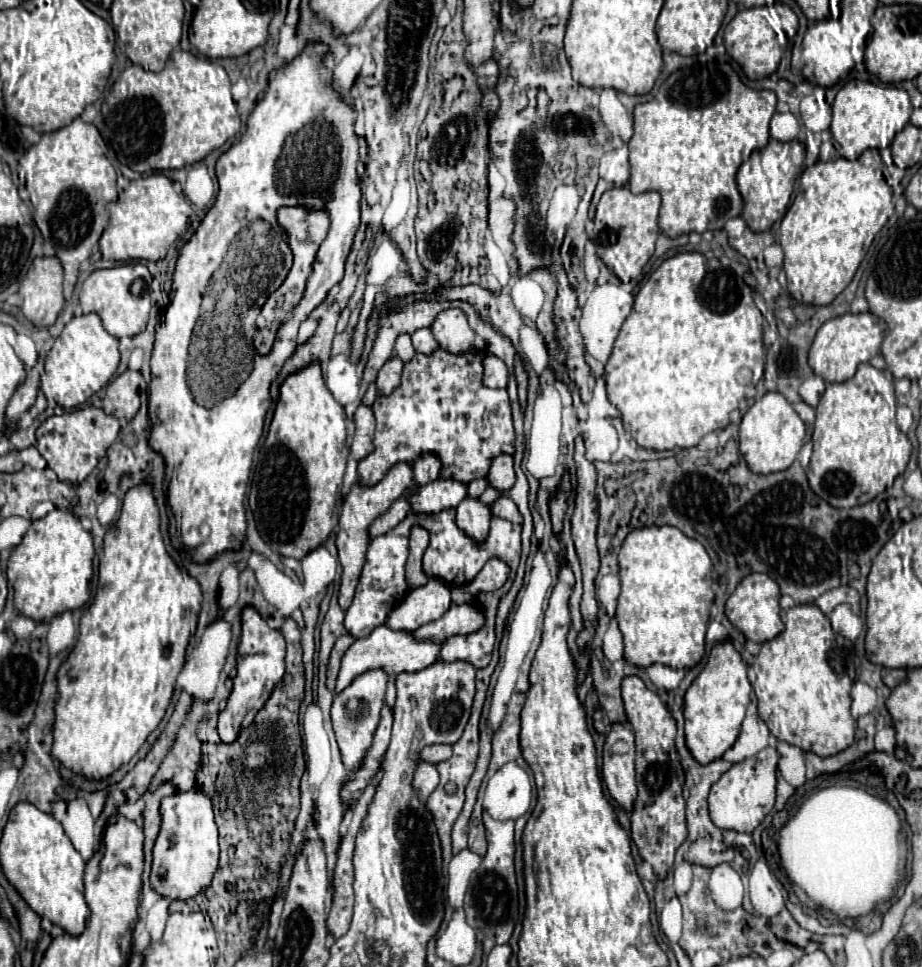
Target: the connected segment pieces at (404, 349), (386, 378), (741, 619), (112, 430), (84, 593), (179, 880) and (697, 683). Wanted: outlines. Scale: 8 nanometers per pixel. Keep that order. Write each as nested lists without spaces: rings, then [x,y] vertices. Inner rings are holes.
[[[401,334],[401,336],[397,338],[397,342],[395,342],[395,352],[397,352],[397,356],[399,356],[403,362],[407,362],[407,360],[411,360],[411,356],[415,356],[411,338],[409,338],[407,334]]]
[[[397,356],[381,368],[377,382],[375,382],[381,396],[389,396],[401,384],[401,370],[403,370],[403,362]]]
[[[749,574],[741,580],[741,584],[735,588],[735,592],[729,596],[725,604],[725,616],[729,622],[743,632],[743,636],[751,642],[763,644],[767,640],[773,640],[779,632],[783,632],[783,622],[779,618],[779,586],[775,580],[771,580],[767,574]]]
[[[85,406],[77,408],[73,412],[65,412],[61,416],[47,418],[37,428],[37,450],[47,460],[47,466],[57,474],[61,482],[81,484],[87,474],[97,466],[99,458],[105,456],[107,448],[113,444],[113,440],[119,434],[119,422],[117,418],[105,414],[101,408]]]
[[[55,508],[45,518],[33,520],[27,534],[23,536],[23,542],[17,548],[13,548],[11,558],[7,562],[7,578],[15,592],[17,612],[35,622],[45,622],[65,610],[81,608],[91,598],[89,582],[93,578],[93,556],[95,556],[93,538],[87,530],[83,530],[79,518],[75,518],[71,512]]]
[[[201,790],[177,792],[161,800],[161,832],[153,848],[151,886],[173,900],[189,900],[211,884],[217,870],[219,846],[211,800]]]
[[[729,642],[713,646],[707,666],[701,670],[701,674],[693,680],[693,684],[685,692],[685,706],[683,706],[685,742],[691,756],[699,764],[705,766],[711,760],[721,758],[723,752],[735,744],[749,702],[751,702],[751,684],[747,680],[747,666],[743,664],[739,652]]]

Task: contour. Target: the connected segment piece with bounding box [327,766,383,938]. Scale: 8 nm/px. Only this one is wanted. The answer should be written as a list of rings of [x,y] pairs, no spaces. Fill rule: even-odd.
[[[379,766],[379,772],[377,772],[377,774],[371,778],[371,784],[369,784],[369,786],[365,788],[365,792],[359,796],[359,802],[353,806],[353,818],[351,818],[349,830],[347,830],[347,834],[345,834],[345,838],[343,838],[343,841],[341,842],[340,848],[338,850],[338,859],[332,880],[334,893],[332,896],[331,912],[329,912],[329,918],[327,918],[327,928],[329,928],[329,932],[331,932],[335,938],[341,938],[341,936],[347,932],[347,928],[349,928],[349,922],[351,922],[351,914],[353,914],[355,900],[353,889],[353,853],[355,849],[355,836],[357,836],[357,832],[359,832],[359,828],[361,828],[361,822],[363,822],[363,820],[365,820],[365,816],[367,816],[367,810],[369,810],[371,802],[373,802],[375,790],[377,790],[377,786],[379,786],[379,776],[383,776],[383,768],[381,768],[381,766]]]

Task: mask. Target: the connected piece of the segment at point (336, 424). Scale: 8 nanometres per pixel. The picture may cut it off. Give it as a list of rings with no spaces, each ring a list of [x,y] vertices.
[[[317,362],[299,370],[297,374],[291,374],[281,384],[281,396],[273,414],[273,422],[269,426],[269,436],[261,448],[261,456],[263,458],[259,458],[259,464],[255,468],[249,494],[249,506],[253,510],[257,530],[261,538],[271,546],[271,550],[281,556],[301,560],[307,552],[321,546],[339,522],[339,512],[343,504],[341,486],[345,464],[349,458],[343,406],[327,390]]]

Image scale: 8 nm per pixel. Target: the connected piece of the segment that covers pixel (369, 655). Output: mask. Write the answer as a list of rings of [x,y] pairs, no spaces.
[[[381,624],[379,628],[375,628],[375,632],[371,632],[365,638],[357,638],[355,644],[345,652],[343,660],[341,660],[341,670],[339,670],[339,678],[337,678],[337,692],[341,692],[345,686],[351,684],[351,680],[371,668],[381,668],[389,674],[389,670],[399,668],[399,666],[427,666],[427,658],[437,658],[439,656],[439,648],[443,644],[437,644],[433,640],[417,640],[413,636],[413,632],[409,630],[391,630],[387,624]]]

